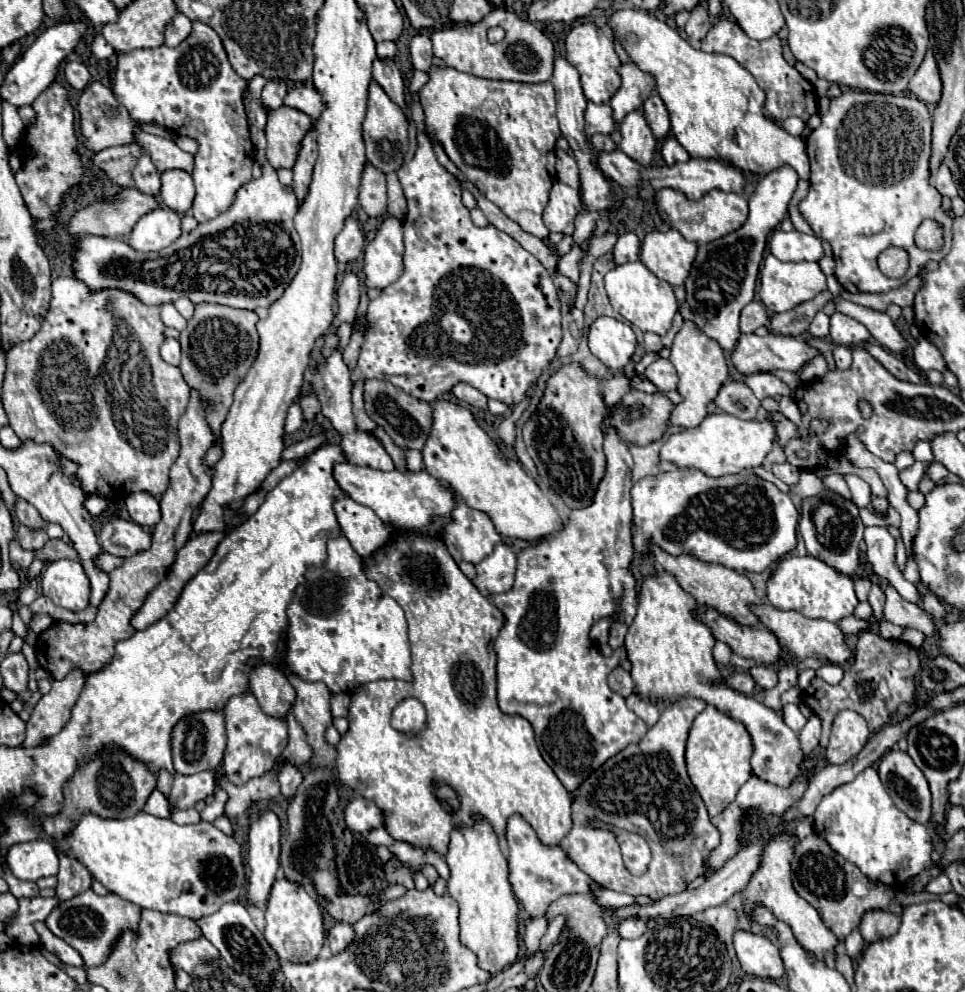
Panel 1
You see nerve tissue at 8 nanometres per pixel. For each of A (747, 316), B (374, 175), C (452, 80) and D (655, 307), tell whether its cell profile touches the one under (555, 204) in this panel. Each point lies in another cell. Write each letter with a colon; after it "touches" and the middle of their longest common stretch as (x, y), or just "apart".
A: apart
B: apart
C: touches (546, 206)
D: apart

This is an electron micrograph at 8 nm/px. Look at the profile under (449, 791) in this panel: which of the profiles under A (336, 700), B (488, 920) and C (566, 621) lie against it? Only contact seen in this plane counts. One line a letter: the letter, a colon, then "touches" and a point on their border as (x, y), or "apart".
A: touches (349, 704)
B: touches (468, 824)
C: touches (515, 713)

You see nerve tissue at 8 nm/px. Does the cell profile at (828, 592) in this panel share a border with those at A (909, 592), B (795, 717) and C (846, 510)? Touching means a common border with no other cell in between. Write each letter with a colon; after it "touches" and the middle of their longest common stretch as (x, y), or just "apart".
A: apart
B: apart
C: touches (830, 566)

